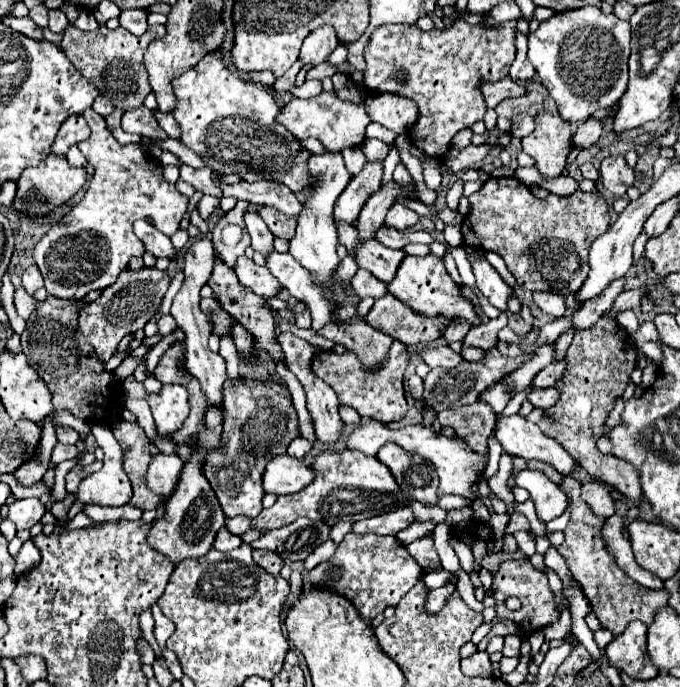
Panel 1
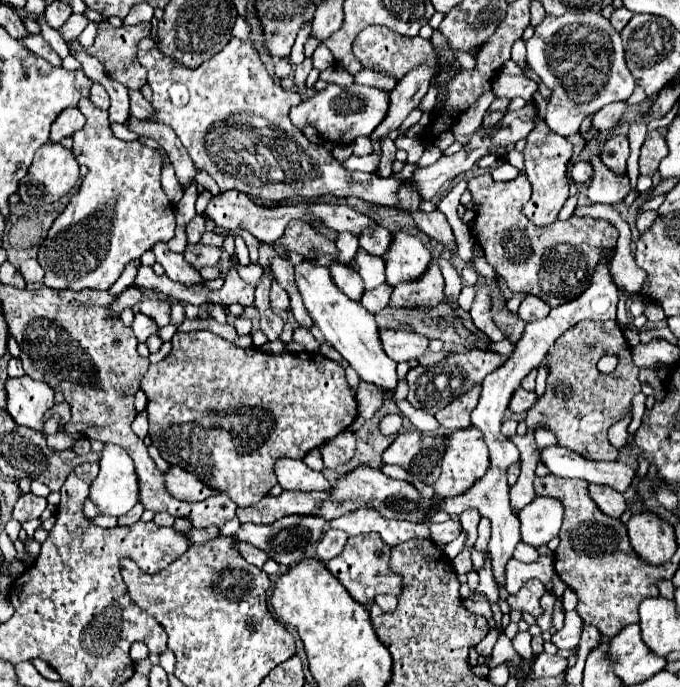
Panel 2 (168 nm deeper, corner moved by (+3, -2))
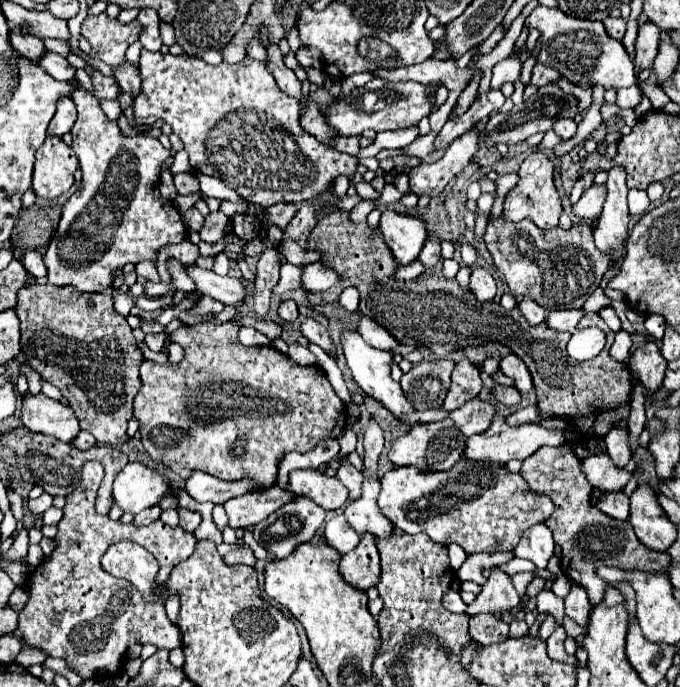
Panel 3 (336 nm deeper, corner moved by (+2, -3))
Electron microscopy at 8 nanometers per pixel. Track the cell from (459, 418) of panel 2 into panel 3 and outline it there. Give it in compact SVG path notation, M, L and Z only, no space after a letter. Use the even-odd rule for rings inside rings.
M460 359L456 363L456 371L452 373L452 387L444 399L442 409L446 413L462 407L470 399L476 399L482 389L480 371L476 365L472 365L468 359Z

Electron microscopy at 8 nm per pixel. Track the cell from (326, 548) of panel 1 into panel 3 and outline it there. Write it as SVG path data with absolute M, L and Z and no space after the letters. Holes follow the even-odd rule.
M338 515L328 521L328 525L324 529L324 539L340 555L346 555L348 551L352 551L358 545L360 535L356 535L356 531L352 531L352 527L348 527L348 521L344 519L344 515Z

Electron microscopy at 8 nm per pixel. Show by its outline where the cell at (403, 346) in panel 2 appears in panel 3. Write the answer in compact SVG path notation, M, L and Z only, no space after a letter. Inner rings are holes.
M362 317L360 325L358 325L360 335L364 337L364 341L376 349L384 349L384 351L394 351L396 347L400 347L400 343L392 337L392 333L388 333L380 323L376 323L374 319Z

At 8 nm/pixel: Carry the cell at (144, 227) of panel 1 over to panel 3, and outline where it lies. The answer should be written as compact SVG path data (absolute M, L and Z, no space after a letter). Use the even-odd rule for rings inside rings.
M196 263L194 265L182 265L182 267L186 269L188 277L194 281L196 291L200 295L214 297L216 301L222 301L224 305L242 303L242 299L246 297L244 285L234 277L220 277L214 271L196 267Z

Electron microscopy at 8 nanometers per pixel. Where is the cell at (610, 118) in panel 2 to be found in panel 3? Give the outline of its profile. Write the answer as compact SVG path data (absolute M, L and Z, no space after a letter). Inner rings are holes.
M628 87L628 89L620 89L618 91L618 99L616 99L616 105L620 107L620 109L632 109L632 107L636 107L638 103L640 103L640 99L642 99L642 91L640 91L640 87Z

